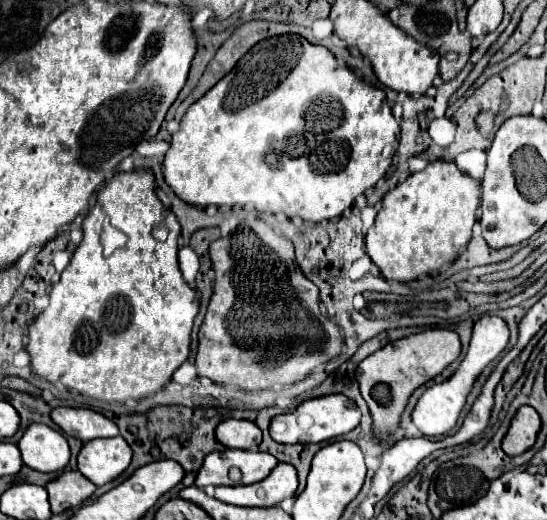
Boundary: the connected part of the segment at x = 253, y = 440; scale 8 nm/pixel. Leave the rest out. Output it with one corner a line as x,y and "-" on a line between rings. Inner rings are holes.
224,419
216,427
216,439
224,447
232,449
252,449
256,451
262,441
262,431
252,421
240,421
240,419

